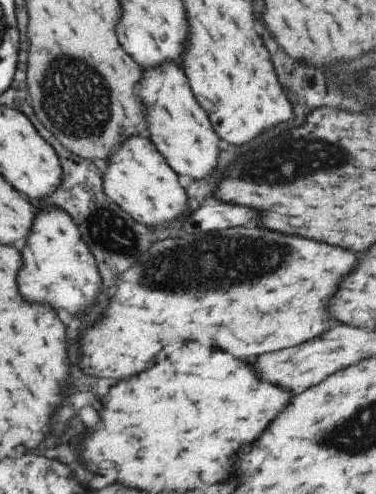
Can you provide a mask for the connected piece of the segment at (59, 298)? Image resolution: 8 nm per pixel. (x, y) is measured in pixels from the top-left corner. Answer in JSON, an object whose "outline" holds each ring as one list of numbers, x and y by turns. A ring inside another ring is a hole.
{"outline":[[54,209,36,212,30,235,23,244,24,266,18,274,18,286,26,300,50,306,54,310,66,310,70,316,86,314,88,306,98,302,102,290,102,276,94,256,84,242,78,226,72,218]]}

